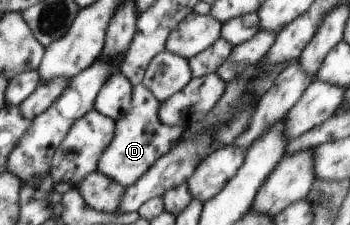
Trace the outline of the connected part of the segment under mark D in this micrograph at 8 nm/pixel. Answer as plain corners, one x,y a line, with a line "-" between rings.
143,84
132,90
130,111
115,122
115,134
98,162
98,171
125,188
135,184
150,168
166,155
182,137
183,127
164,125
158,117
160,101

